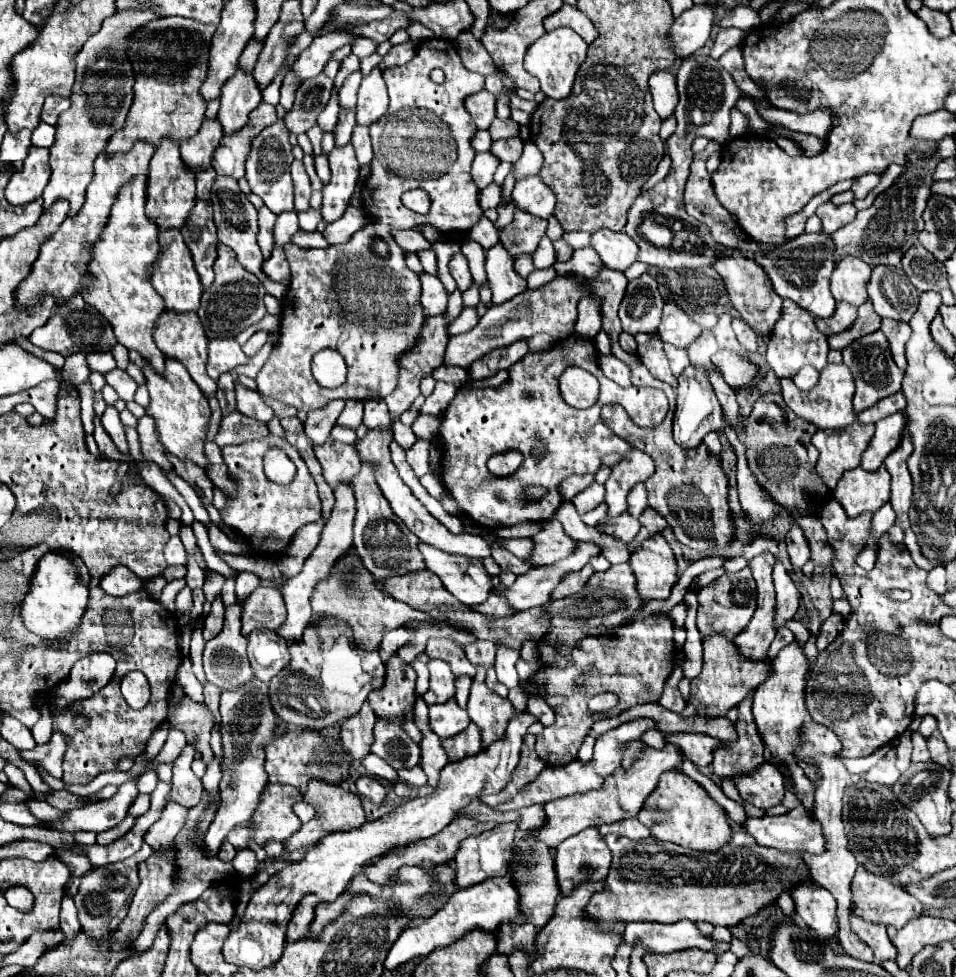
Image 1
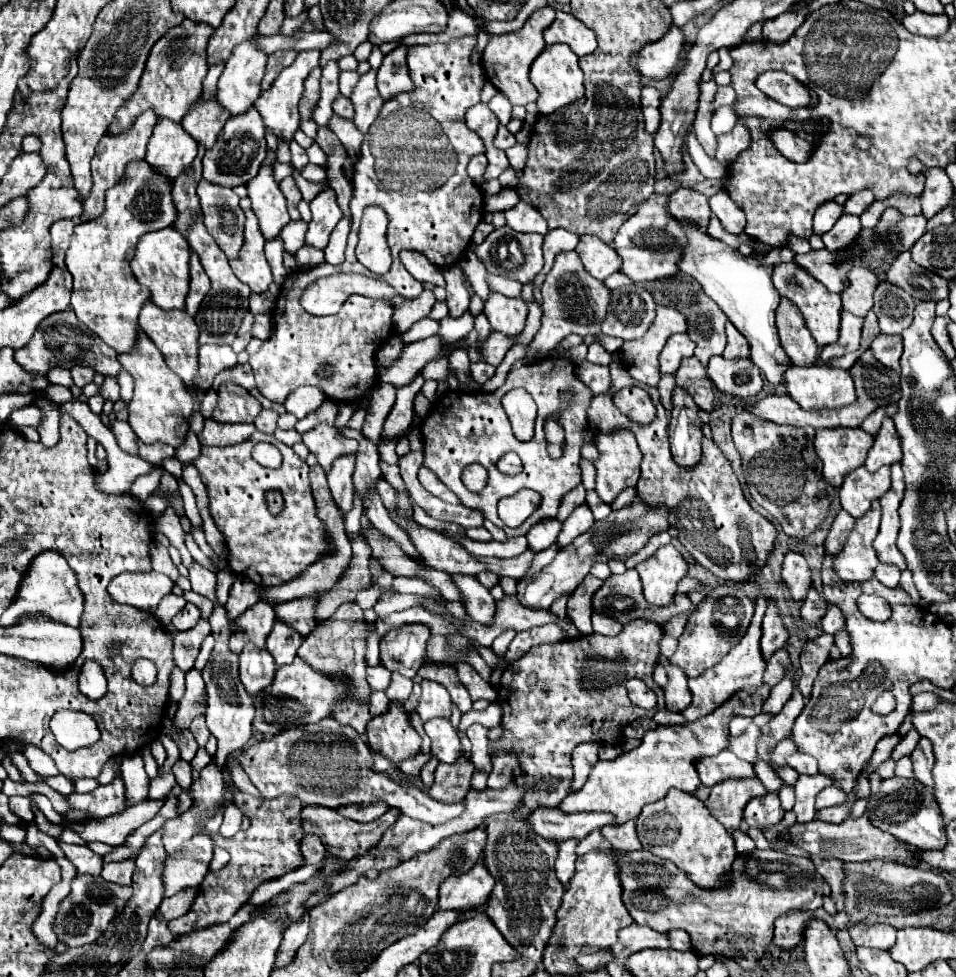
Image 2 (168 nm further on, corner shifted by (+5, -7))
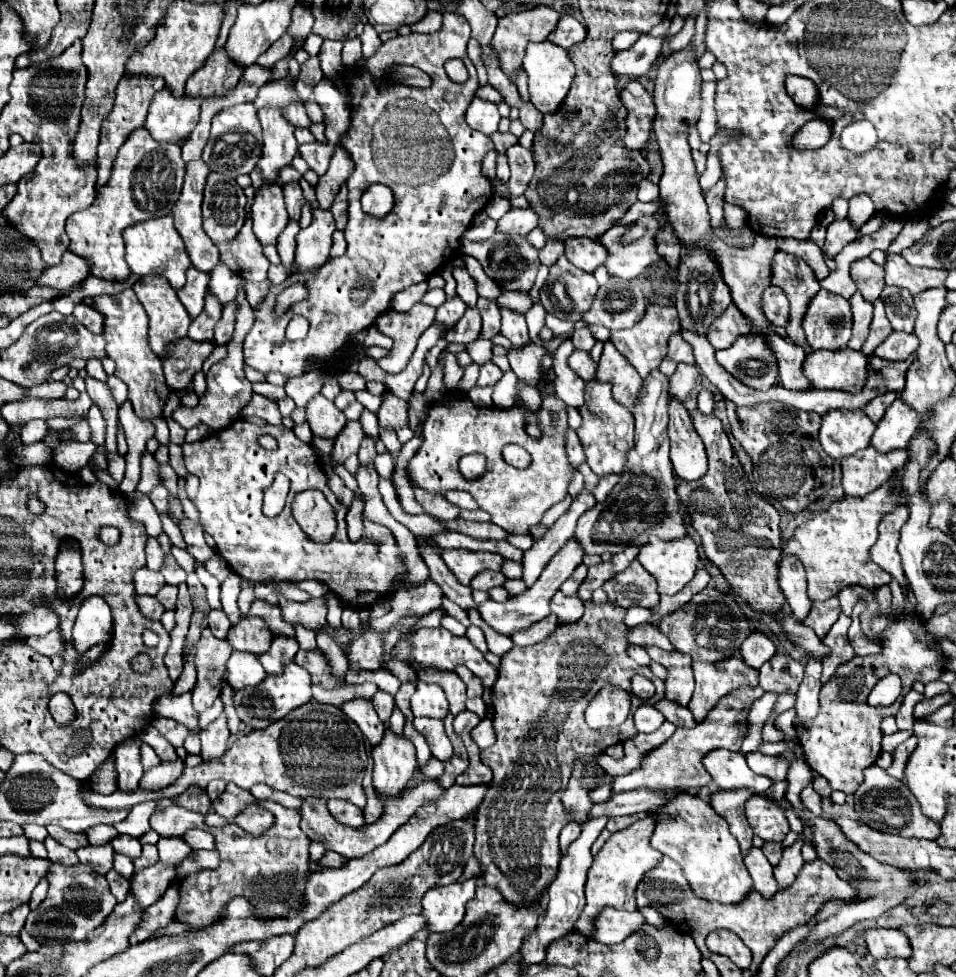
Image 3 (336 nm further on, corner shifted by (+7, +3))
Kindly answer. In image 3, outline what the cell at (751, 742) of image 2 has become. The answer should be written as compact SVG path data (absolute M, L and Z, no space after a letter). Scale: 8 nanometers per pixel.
M748 752L744 754L748 766L762 776L768 776L772 782L780 782L786 778L786 770L788 770L788 762L776 758L776 756L764 756L762 752Z

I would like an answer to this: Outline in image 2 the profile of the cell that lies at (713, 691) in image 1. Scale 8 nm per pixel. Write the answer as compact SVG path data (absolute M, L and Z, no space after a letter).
M746 688L734 694L730 702L724 702L714 714L700 718L688 726L660 726L656 730L646 732L642 744L630 752L622 752L618 758L610 762L598 762L588 782L582 790L570 792L566 800L558 806L564 812L612 812L616 814L616 824L638 818L640 810L650 804L662 800L670 788L682 792L696 792L698 788L698 772L696 762L708 756L716 756L718 752L728 748L728 722L734 716L756 716L762 710L764 700L768 698L770 688Z

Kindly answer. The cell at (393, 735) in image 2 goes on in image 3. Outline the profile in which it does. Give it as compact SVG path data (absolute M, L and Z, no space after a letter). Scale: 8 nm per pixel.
M386 726L384 740L372 748L372 760L374 788L388 796L398 796L418 766L414 744L402 734L392 732L390 726Z

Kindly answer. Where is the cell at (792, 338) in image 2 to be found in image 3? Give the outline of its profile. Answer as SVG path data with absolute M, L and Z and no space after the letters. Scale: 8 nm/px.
M768 286L764 296L762 296L762 308L764 308L764 314L766 318L780 326L780 328L786 328L788 326L788 320L790 320L790 304L788 304L788 296L784 296L784 290L782 288L776 288L776 286Z

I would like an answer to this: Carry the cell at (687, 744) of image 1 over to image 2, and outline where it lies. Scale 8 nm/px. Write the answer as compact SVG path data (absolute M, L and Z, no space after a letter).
M724 750L722 754L716 754L714 758L704 758L698 762L698 774L704 786L714 786L730 778L754 778L754 768L736 758L730 750Z

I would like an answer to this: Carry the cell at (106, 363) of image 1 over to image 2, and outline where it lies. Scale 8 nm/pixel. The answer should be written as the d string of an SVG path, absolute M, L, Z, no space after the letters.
M74 366L74 368L70 368L70 372L72 372L72 378L74 378L74 384L80 386L80 388L84 388L94 378L94 370L84 368L84 366Z

